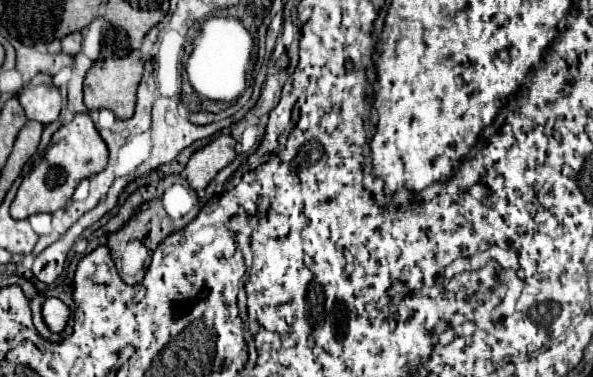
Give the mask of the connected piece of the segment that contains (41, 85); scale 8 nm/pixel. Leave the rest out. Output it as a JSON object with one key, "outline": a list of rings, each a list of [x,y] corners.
{"outline":[[[34,76],[18,98],[28,120],[42,122],[44,126],[58,120],[62,100],[58,88],[52,84],[52,76]]]}

